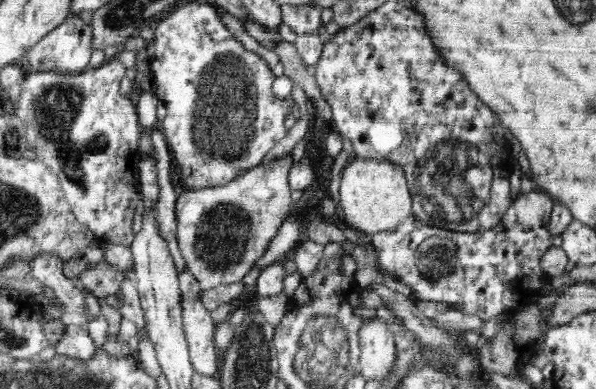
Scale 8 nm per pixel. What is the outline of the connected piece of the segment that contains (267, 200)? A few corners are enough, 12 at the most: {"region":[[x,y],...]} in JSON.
{"region":[[292,155],[176,197],[202,289],[241,282],[285,221]]}

